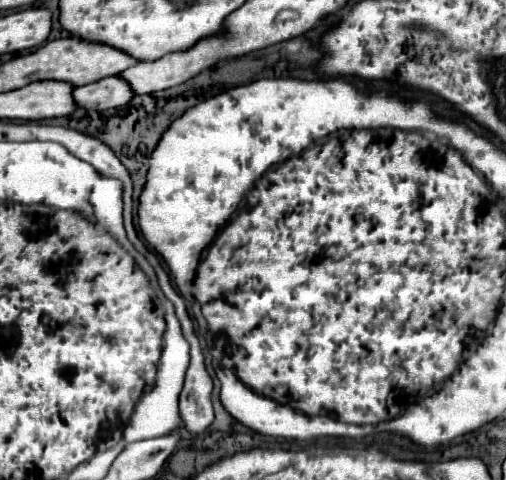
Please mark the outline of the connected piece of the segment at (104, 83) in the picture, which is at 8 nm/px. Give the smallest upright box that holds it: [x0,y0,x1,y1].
[72,76,134,110]

